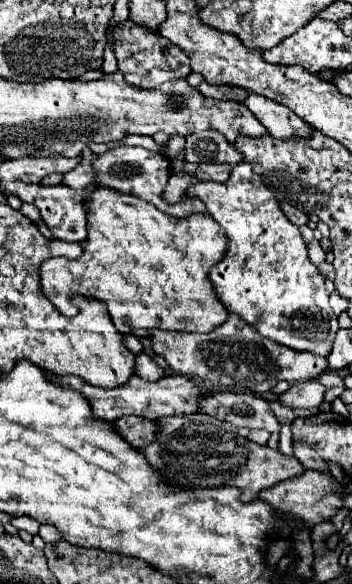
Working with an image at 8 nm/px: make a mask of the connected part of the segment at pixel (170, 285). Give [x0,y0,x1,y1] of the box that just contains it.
[41,188,229,334]

